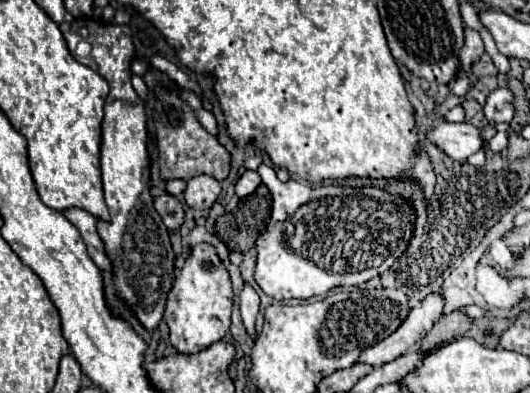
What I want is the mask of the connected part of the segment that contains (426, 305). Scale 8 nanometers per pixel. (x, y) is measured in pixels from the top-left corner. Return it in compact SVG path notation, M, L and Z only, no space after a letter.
M430 293L418 307L412 307L408 311L406 319L392 335L368 347L358 361L370 363L374 367L394 361L396 357L400 357L400 353L412 349L412 345L416 345L432 329L432 325L440 319L442 311L444 311L444 297L440 293Z

